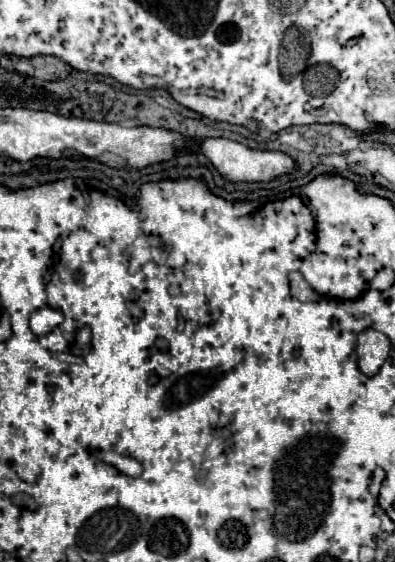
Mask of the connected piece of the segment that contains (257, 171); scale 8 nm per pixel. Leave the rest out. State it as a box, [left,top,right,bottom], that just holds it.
[199,138,293,182]

